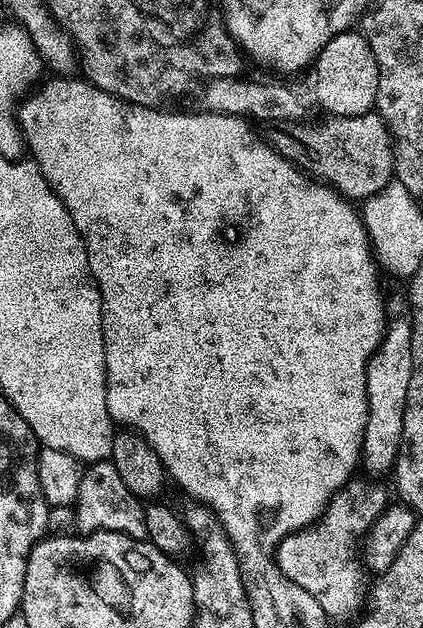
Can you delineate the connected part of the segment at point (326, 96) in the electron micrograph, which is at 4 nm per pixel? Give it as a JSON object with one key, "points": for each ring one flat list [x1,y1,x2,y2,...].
{"points":[[361,32,339,33,317,58,318,105,335,117,358,117,371,112,378,99,378,64,369,40]]}

